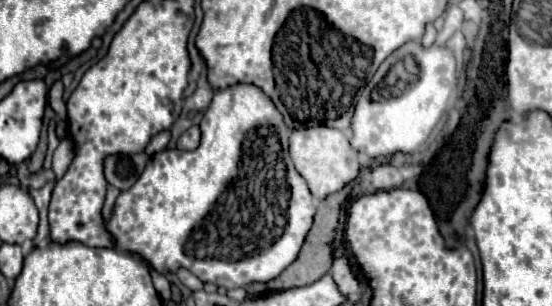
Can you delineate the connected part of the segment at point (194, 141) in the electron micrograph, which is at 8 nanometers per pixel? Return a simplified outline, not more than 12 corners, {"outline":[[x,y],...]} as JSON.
{"outline":[[191,126],[179,140],[179,150],[195,150],[201,140],[197,126]]}

